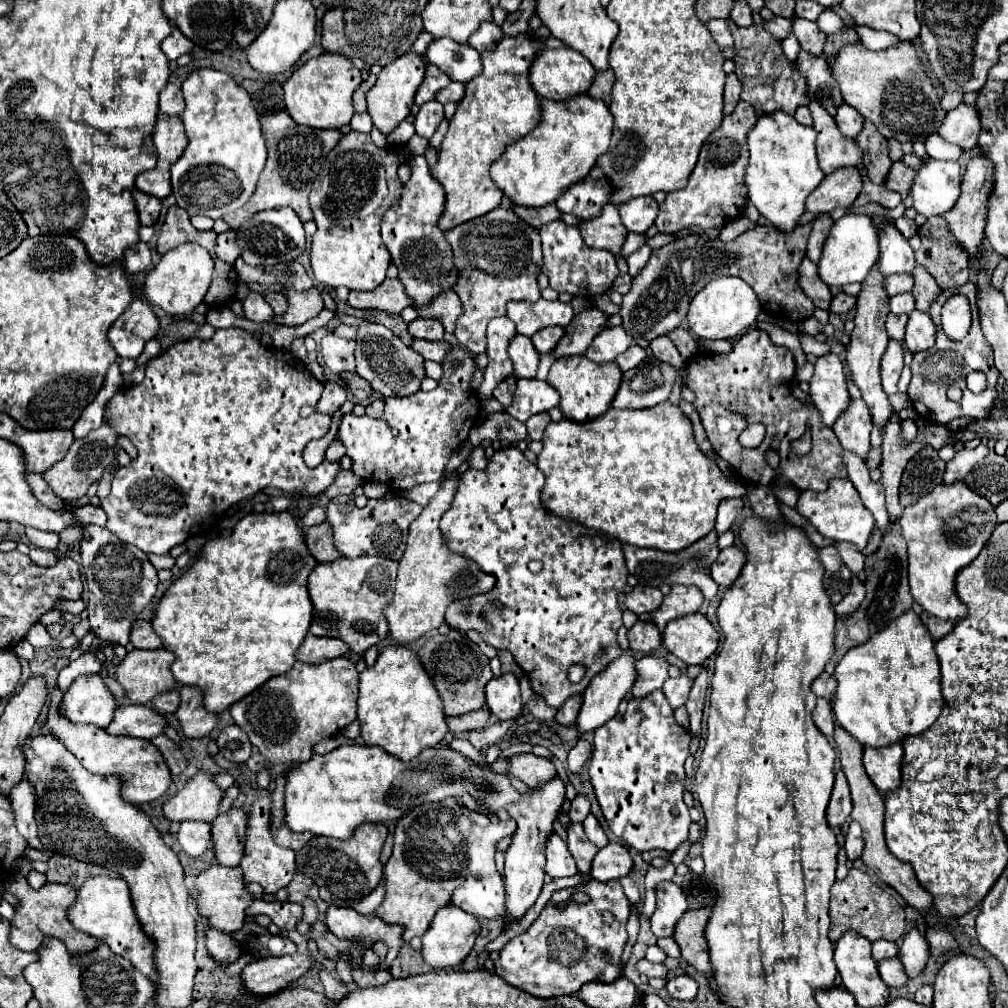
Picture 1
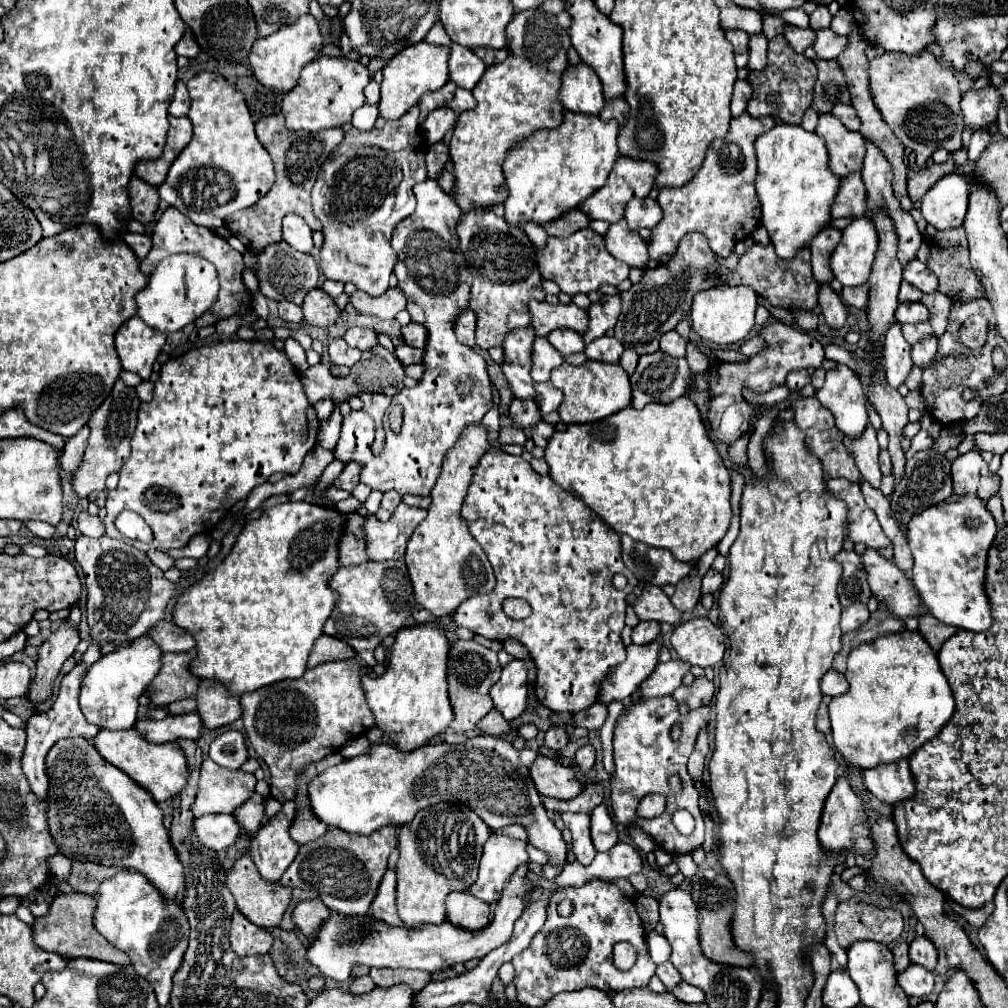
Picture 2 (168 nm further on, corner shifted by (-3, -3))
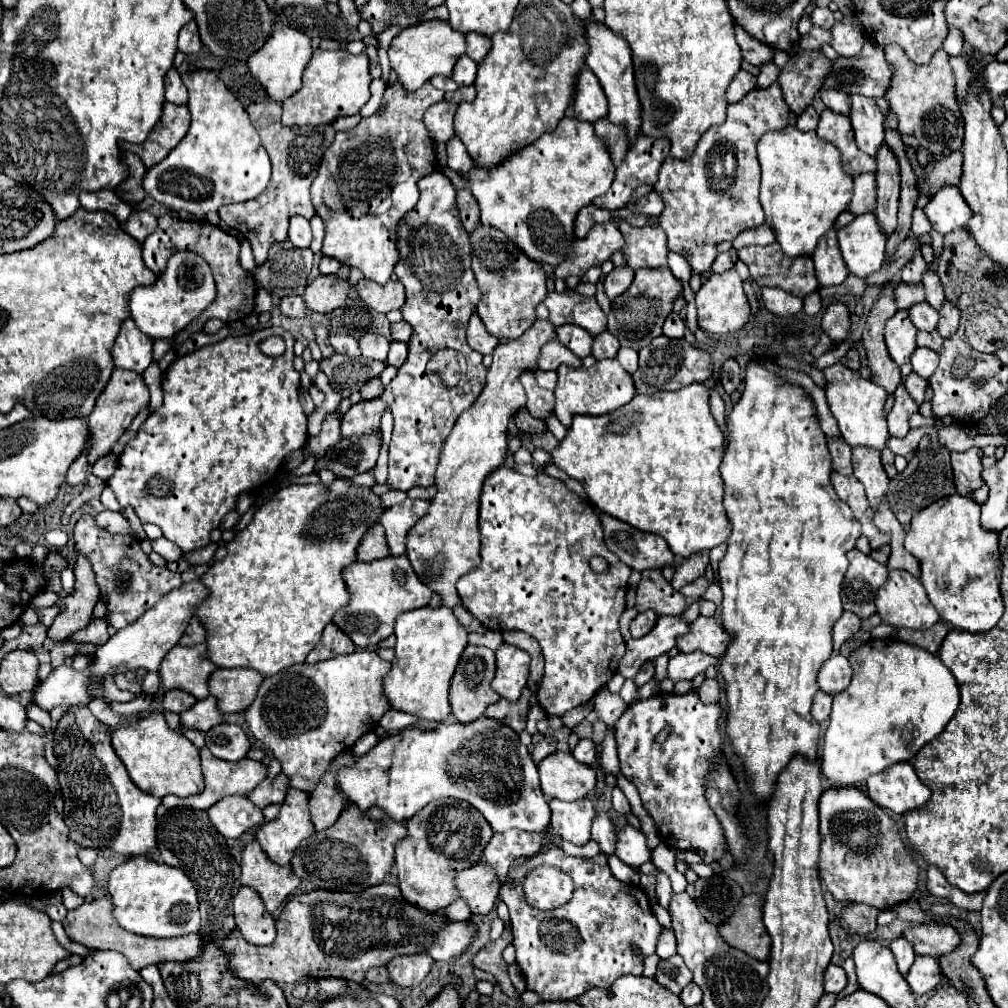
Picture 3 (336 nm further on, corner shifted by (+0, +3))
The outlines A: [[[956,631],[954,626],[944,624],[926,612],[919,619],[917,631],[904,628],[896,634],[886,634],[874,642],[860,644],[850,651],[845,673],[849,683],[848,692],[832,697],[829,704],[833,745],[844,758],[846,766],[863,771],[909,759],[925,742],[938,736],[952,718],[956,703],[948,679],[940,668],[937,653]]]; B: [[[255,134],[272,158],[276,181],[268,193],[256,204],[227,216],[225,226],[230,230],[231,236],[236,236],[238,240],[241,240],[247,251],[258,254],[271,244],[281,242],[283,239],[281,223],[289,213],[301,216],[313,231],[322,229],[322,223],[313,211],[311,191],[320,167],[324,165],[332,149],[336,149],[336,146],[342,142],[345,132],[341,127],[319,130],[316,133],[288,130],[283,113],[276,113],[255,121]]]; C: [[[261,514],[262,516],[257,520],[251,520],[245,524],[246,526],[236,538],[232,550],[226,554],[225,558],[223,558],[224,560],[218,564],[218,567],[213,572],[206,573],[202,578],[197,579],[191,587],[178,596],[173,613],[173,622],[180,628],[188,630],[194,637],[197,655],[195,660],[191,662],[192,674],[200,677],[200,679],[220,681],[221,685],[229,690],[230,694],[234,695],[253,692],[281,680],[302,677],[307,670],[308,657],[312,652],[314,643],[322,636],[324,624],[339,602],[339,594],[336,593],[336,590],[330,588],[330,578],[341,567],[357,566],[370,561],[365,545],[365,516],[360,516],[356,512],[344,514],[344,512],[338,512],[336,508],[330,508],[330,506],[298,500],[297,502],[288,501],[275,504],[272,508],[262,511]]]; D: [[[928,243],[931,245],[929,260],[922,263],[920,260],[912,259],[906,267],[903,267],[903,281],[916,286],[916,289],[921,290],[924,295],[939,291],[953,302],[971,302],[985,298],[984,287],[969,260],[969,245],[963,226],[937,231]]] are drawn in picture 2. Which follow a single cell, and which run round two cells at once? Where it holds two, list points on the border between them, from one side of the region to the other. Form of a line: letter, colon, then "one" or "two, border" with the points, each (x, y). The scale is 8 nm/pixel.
A: two, border (916, 631), (926, 642), (936, 653)
B: one
C: two, border (347, 514), (344, 521), (344, 529), (337, 543), (338, 560), (341, 566)
D: two, border (925, 262), (925, 265), (937, 278), (938, 290)

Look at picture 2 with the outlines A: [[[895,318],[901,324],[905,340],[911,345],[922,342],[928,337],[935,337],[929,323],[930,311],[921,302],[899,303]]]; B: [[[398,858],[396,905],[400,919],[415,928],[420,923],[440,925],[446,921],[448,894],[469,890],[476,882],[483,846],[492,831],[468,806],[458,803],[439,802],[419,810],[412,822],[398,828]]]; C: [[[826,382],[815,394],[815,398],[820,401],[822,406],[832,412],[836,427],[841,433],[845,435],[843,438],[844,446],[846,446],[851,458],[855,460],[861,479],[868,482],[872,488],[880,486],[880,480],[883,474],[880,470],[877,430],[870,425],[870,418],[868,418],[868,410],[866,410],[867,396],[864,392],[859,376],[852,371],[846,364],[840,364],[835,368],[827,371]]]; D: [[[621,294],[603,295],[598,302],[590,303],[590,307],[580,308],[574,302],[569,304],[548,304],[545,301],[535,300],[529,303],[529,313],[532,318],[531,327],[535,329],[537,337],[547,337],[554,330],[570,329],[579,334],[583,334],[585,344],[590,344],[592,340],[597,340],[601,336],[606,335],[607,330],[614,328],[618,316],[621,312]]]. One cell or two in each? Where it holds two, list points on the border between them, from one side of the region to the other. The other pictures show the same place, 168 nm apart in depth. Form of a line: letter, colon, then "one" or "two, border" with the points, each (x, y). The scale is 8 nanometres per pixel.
A: two, border (928, 321), (914, 323), (901, 324)
B: one
C: two, border (869, 424), (861, 436), (845, 437)
D: two, border (587, 309), (588, 328), (583, 335)

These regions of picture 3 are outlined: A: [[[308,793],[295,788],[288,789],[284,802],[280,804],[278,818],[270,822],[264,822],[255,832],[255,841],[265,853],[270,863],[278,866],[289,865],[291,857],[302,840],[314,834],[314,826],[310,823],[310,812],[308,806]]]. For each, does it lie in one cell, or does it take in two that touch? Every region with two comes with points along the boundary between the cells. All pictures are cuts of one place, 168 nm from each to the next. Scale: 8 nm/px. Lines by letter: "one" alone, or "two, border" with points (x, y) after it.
A: one

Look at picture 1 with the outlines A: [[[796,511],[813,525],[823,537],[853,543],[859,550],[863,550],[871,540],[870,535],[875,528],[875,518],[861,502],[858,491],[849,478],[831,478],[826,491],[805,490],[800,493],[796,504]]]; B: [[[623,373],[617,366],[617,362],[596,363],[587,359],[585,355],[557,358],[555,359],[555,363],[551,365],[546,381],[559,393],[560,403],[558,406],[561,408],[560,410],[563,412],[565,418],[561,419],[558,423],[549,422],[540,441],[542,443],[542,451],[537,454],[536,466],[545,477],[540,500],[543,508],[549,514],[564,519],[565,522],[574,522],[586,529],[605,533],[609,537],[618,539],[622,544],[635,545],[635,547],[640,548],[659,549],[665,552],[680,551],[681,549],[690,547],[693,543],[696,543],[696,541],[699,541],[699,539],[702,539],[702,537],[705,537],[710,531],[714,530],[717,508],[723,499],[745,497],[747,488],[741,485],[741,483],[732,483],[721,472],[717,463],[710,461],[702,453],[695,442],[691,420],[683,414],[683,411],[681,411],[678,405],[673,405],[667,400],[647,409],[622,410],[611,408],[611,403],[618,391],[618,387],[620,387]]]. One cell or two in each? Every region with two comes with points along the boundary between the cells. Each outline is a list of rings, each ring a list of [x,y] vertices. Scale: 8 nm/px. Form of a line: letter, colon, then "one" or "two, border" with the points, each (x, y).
A: one
B: two, border (610, 408), (589, 420), (578, 421), (565, 418)

